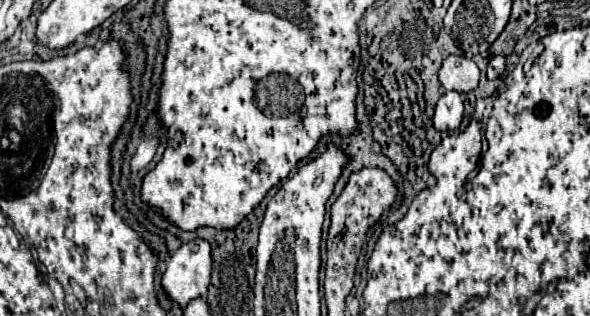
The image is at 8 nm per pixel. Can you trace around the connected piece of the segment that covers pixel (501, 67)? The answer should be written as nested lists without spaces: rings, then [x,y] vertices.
[[[498,55],[490,59],[486,75],[489,80],[494,80],[503,75],[506,68],[506,58]]]

